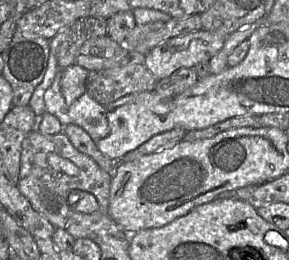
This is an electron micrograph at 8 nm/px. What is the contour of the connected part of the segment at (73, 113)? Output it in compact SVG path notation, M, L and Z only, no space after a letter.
M60 71L44 94L45 110L56 116L61 124L66 127L76 124L82 127L95 143L105 138L110 133L106 107L97 102L89 92L67 104L61 92L62 71Z

